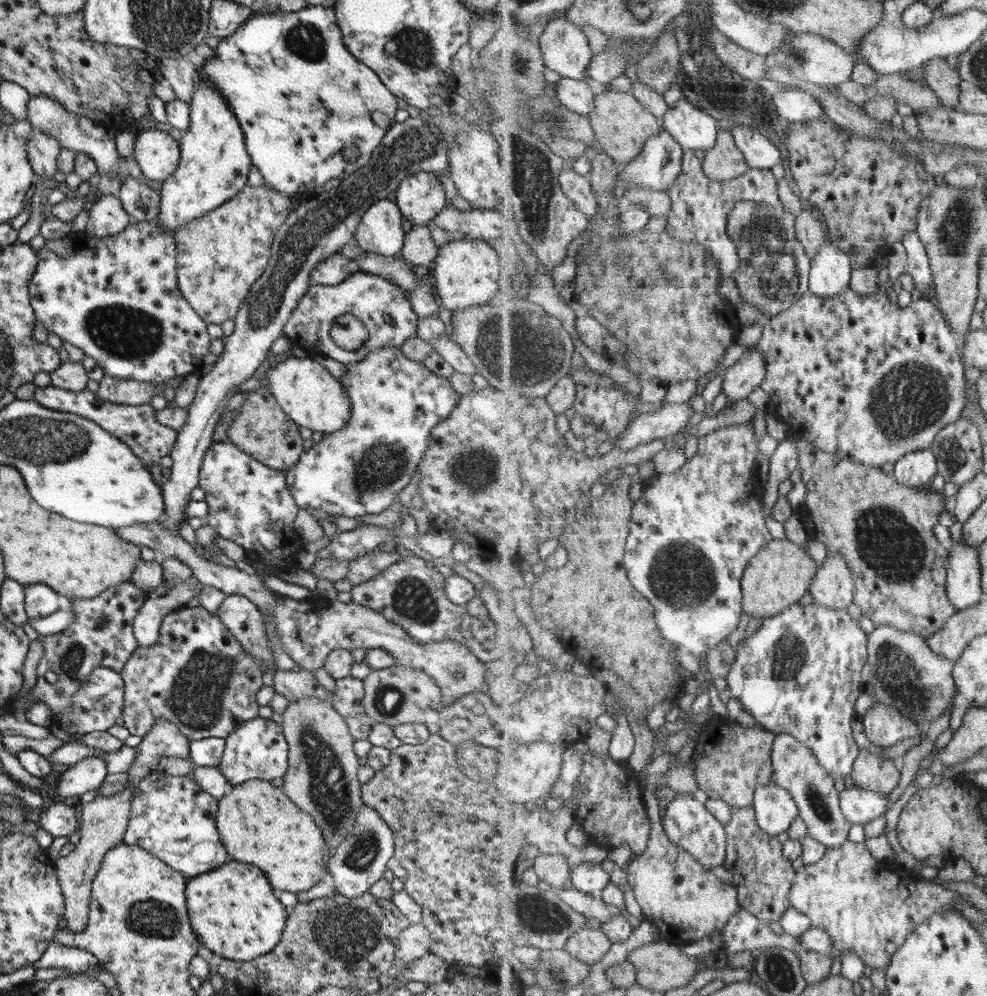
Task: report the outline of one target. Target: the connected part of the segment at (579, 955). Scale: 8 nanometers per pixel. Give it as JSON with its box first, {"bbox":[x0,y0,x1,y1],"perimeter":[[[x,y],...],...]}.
{"bbox":[564,927,613,965],"perimeter":[[[587,927],[579,928],[565,943],[564,950],[573,958],[592,965],[609,952],[613,942],[604,931]]]}

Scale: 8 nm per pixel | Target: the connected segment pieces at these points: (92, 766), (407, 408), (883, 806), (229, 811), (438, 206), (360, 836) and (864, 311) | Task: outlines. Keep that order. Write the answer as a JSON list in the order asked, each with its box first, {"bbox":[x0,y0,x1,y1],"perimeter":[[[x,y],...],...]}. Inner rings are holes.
[{"bbox":[53,756,106,802],"perimeter":[[[87,756],[69,765],[57,778],[53,797],[71,802],[85,792],[98,789],[106,775],[104,760],[100,756]]]},{"bbox":[284,347,460,522],"perimeter":[[[398,347],[375,348],[375,350],[368,352],[361,360],[345,364],[345,368],[346,372],[337,379],[343,385],[350,400],[349,420],[345,423],[345,426],[342,426],[337,432],[323,436],[323,439],[318,443],[302,451],[297,462],[295,462],[293,466],[290,466],[284,473],[287,490],[289,490],[289,494],[293,497],[295,504],[299,509],[310,512],[311,516],[314,516],[317,522],[323,518],[333,522],[331,518],[333,514],[337,516],[347,516],[347,518],[355,518],[356,516],[365,516],[365,514],[379,514],[379,512],[383,512],[383,510],[387,509],[391,503],[397,500],[397,494],[401,492],[402,488],[407,486],[411,474],[416,470],[416,466],[419,464],[423,452],[425,452],[431,429],[440,420],[444,420],[451,410],[453,410],[455,403],[460,397],[460,395],[451,388],[451,383],[448,381],[448,378],[443,378],[442,376],[437,376],[429,372],[429,369],[422,362],[413,362],[405,358]]]},{"bbox":[841,787,887,825],"perimeter":[[[860,787],[841,791],[843,814],[852,824],[866,825],[883,817],[887,810],[887,795]]]},{"bbox":[214,779,328,894],"perimeter":[[[251,779],[232,787],[228,794],[218,800],[214,816],[218,837],[231,860],[257,866],[267,876],[269,886],[276,893],[285,890],[297,894],[319,883],[325,876],[324,866],[328,850],[319,827],[313,824],[309,814],[297,810],[297,806],[293,806],[287,796],[271,785],[270,781]]]},{"bbox":[393,171,445,226],"perimeter":[[[420,171],[405,178],[394,191],[393,202],[399,209],[401,217],[413,226],[421,226],[431,222],[433,217],[445,206],[444,189],[437,174]]]},{"bbox":[327,802,393,898],"perimeter":[[[361,802],[361,807],[354,816],[353,828],[335,847],[327,861],[329,879],[336,894],[345,898],[357,898],[368,892],[369,887],[381,878],[383,871],[392,863],[393,833],[381,820],[376,810]]]},{"bbox":[755,288,968,467],"perimeter":[[[849,288],[835,296],[825,298],[809,290],[799,299],[799,302],[793,304],[785,312],[777,314],[767,326],[764,326],[762,337],[755,347],[764,354],[766,363],[769,364],[768,376],[765,377],[760,387],[773,396],[778,413],[801,434],[801,437],[809,439],[824,452],[836,455],[840,459],[852,460],[873,467],[881,467],[886,463],[895,464],[905,454],[929,449],[944,426],[951,425],[961,418],[968,403],[968,396],[965,393],[968,388],[965,379],[967,366],[961,355],[960,338],[953,333],[953,328],[950,327],[940,308],[931,304],[925,297],[913,301],[907,308],[899,308],[899,303],[891,302],[887,298],[887,293],[875,292],[862,295]]]}]

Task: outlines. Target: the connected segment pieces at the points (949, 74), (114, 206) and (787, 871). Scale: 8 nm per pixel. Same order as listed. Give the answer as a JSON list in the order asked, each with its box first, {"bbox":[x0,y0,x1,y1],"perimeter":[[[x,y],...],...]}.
[{"bbox":[926,57,962,108],"perimeter":[[[937,57],[926,64],[926,80],[945,107],[960,108],[962,76],[947,57]]]},{"bbox":[84,194,129,238],"perimeter":[[[101,194],[99,200],[89,208],[87,215],[84,235],[95,238],[118,234],[129,223],[129,216],[113,194]]]},{"bbox":[725,807,797,922],"perimeter":[[[753,807],[731,808],[730,819],[725,825],[728,836],[725,867],[732,874],[733,884],[738,887],[741,908],[764,922],[780,921],[792,906],[789,893],[797,874],[791,861],[783,856],[783,843],[760,827]]]}]

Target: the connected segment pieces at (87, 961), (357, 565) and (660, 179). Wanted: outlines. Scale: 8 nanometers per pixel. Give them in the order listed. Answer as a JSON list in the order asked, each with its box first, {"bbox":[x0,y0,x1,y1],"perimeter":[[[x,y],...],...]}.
[{"bbox":[31,938,98,973],"perimeter":[[[53,938],[48,941],[41,958],[31,963],[34,970],[55,967],[69,973],[84,973],[96,965],[98,965],[98,960],[90,952],[59,945]]]},{"bbox":[346,550,402,585],"perimeter":[[[373,550],[348,561],[346,578],[352,585],[358,585],[370,579],[373,575],[383,572],[389,565],[397,562],[402,555],[396,551]]]},{"bbox":[613,126,684,198],"perimeter":[[[662,126],[659,134],[648,138],[643,152],[635,160],[624,165],[617,178],[617,187],[613,191],[615,198],[623,197],[629,186],[651,188],[657,191],[671,190],[683,172],[684,151],[682,144]]]}]

